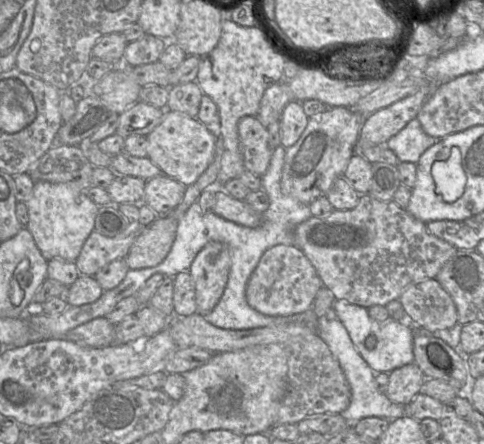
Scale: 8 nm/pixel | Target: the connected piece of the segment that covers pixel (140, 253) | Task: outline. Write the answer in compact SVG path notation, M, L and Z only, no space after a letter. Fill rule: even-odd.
M158 216L152 224L142 228L125 257L129 269L151 268L162 263L175 241L177 228L178 218L174 218L174 216Z

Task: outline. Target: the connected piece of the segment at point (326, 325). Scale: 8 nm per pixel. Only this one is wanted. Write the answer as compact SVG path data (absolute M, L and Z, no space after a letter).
M337 318L335 320L319 320L318 335L328 345L335 359L338 361L351 389L351 401L341 415L349 424L367 417L385 418L394 420L406 414L406 407L392 402L385 394L378 392L375 383L375 372L359 354L346 328Z

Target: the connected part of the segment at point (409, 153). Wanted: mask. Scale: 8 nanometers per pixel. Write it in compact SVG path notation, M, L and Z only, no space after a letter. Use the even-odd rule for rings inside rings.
M414 118L396 135L392 136L385 146L396 154L400 162L416 164L424 151L436 141L437 139L424 132L419 120Z

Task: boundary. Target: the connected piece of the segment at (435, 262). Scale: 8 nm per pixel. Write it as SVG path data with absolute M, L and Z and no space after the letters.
M360 194L359 201L356 207L351 210L333 210L326 217L312 216L304 222L298 224L294 229L294 241L302 252L309 259L315 268L318 276L322 281L322 286L327 287L333 294L336 300L346 300L351 304L369 308L371 306L380 305L386 306L393 300L399 300L403 291L411 284L423 281L425 279L435 278L442 266L456 253L458 249L448 242L429 233L426 224L414 216L406 209L400 208L394 201L380 201L370 194Z

